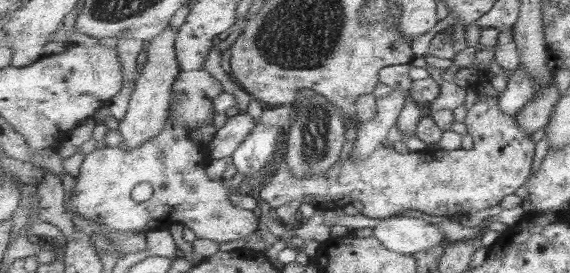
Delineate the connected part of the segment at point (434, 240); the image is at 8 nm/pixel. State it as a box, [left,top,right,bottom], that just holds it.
[373,217,450,255]

